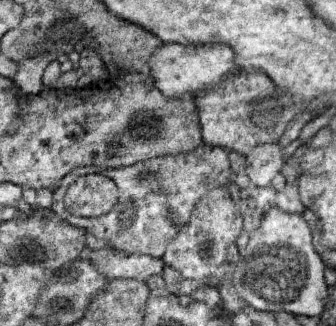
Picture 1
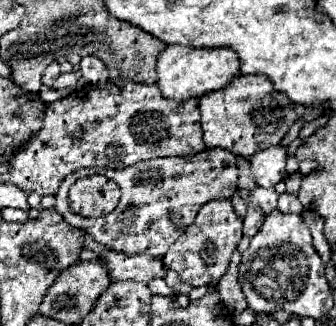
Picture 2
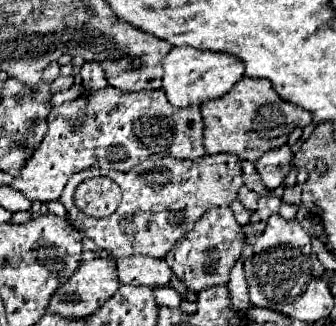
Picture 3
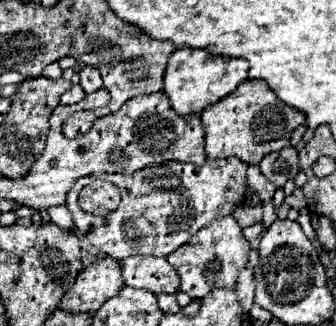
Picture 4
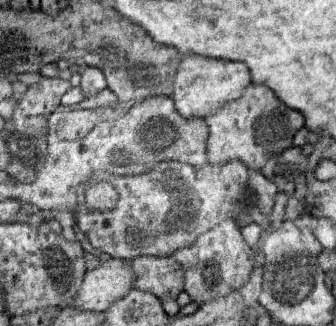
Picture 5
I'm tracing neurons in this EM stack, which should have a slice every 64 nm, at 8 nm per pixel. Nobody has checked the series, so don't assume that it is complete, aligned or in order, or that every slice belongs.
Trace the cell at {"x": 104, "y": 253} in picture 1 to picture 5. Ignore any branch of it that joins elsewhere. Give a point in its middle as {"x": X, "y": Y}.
{"x": 163, "y": 277}

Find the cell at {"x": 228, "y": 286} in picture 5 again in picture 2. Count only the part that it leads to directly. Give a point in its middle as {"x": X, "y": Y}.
{"x": 201, "y": 257}

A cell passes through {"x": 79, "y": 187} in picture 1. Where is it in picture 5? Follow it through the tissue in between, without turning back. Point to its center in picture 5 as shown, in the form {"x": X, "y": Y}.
{"x": 101, "y": 197}

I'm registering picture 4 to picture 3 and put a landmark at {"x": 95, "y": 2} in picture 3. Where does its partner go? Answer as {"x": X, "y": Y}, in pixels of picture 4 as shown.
{"x": 93, "y": 1}

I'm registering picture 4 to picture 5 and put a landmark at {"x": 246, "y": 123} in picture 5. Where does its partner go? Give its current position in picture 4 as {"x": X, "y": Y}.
{"x": 245, "y": 123}

